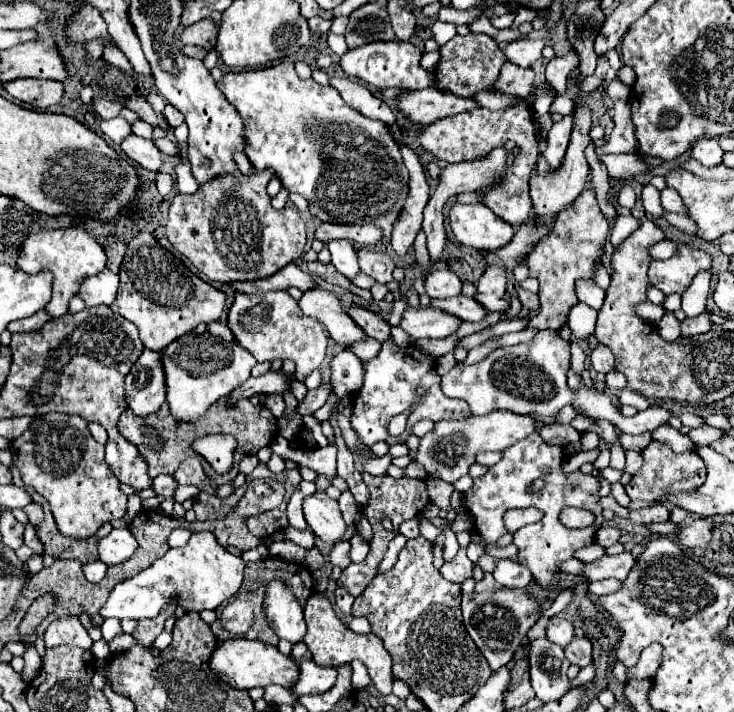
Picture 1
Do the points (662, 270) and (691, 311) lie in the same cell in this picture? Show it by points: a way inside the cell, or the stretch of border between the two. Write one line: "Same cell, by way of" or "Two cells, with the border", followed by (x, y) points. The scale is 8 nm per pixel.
Two cells, with the border (681, 294), (684, 293), (686, 289), (688, 289), (688, 287), (692, 284), (692, 281), (701, 272), (709, 272)

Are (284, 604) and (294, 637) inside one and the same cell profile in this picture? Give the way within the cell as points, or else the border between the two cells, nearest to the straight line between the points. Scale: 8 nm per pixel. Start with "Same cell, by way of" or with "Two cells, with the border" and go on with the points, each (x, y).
Same cell, by way of (288, 629)

